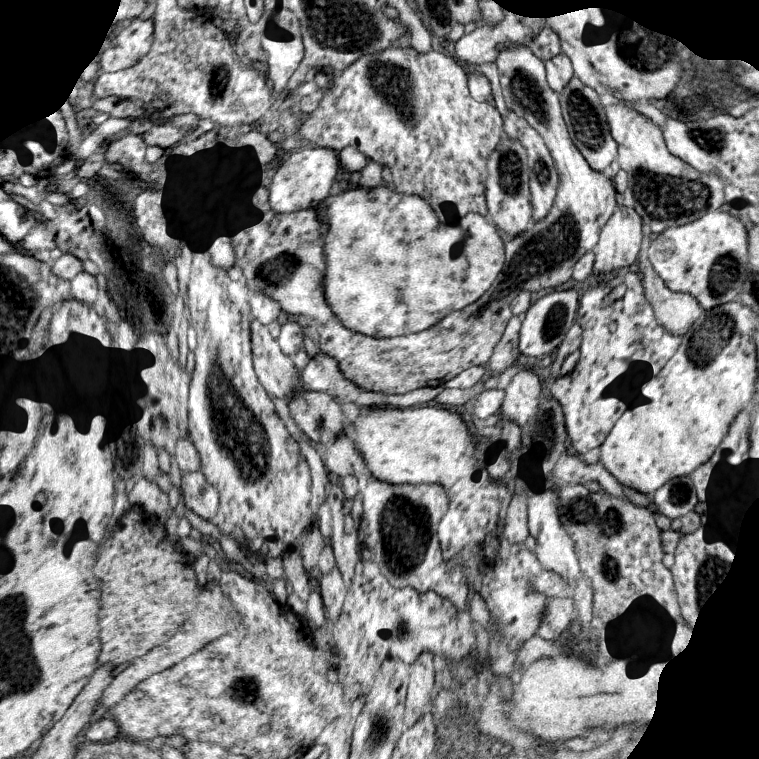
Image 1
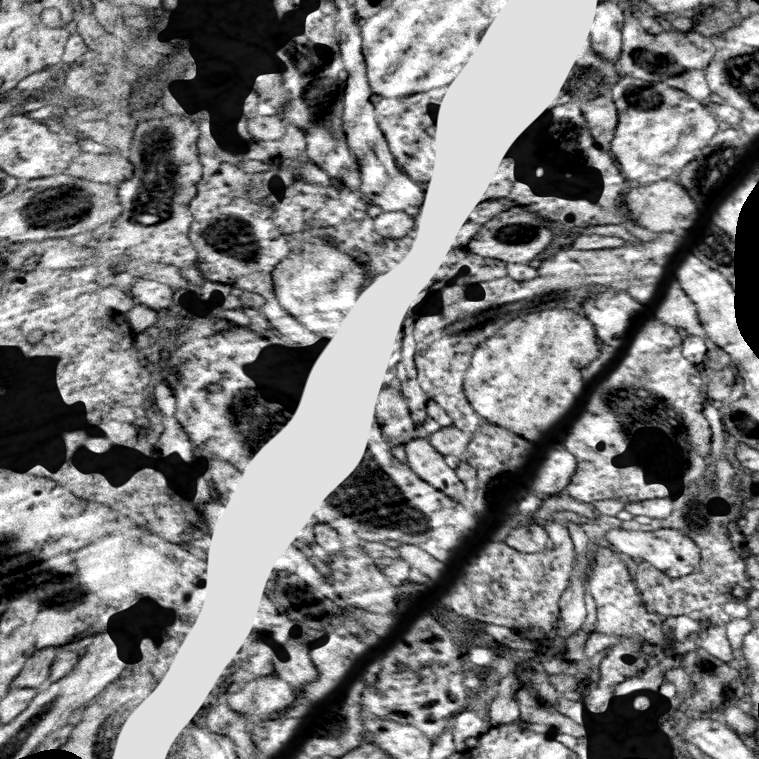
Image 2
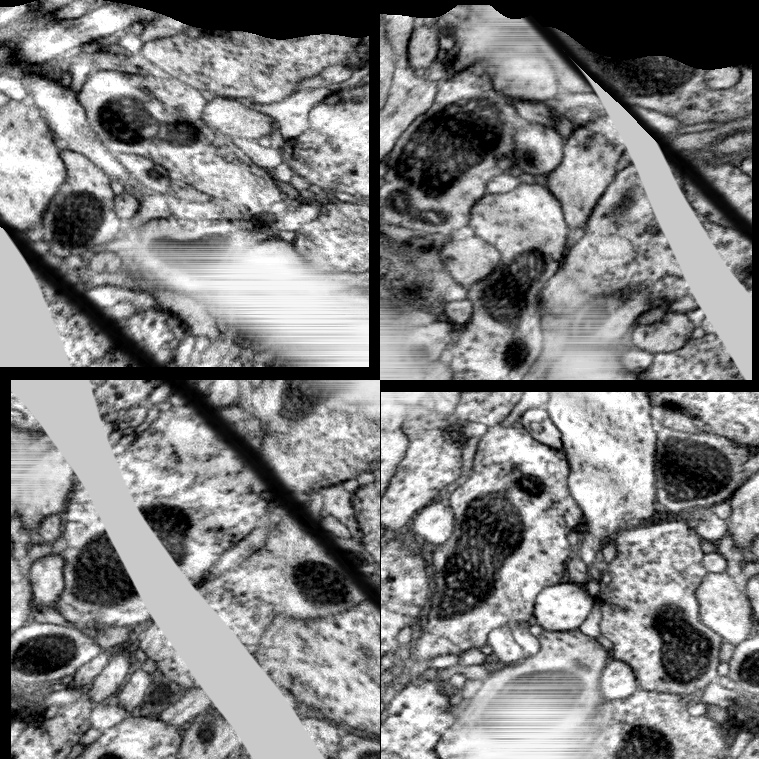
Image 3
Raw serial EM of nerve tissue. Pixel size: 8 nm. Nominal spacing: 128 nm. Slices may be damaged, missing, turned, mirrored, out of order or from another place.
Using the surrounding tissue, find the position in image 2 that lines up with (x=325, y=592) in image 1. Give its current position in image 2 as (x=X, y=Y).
(x=162, y=306)

